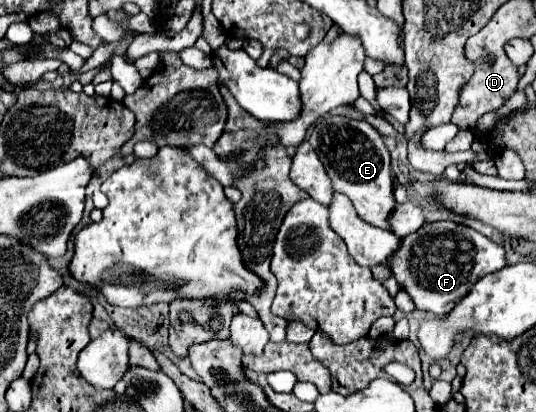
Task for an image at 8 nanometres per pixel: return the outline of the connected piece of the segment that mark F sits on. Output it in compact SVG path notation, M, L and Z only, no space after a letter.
M438 221L426 223L420 227L420 231L406 235L400 251L396 251L396 259L388 263L388 269L398 285L412 297L416 309L442 317L452 311L452 307L484 273L494 273L504 265L504 249L498 243L480 235L468 225L456 221Z

